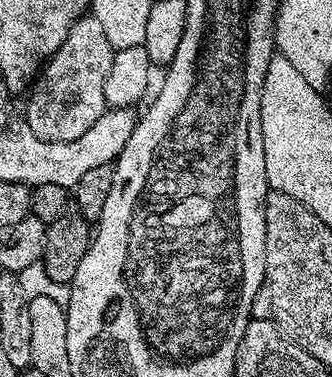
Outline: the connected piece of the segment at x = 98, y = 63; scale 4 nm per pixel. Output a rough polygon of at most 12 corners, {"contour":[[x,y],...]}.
{"contour":[[81,18],[43,67],[57,138],[81,138],[105,109],[114,50]]}

